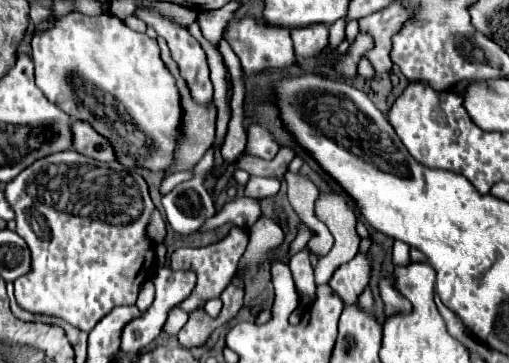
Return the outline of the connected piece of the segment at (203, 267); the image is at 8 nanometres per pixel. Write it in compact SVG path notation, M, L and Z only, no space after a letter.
M234 226L228 232L228 236L222 238L220 242L216 242L216 244L210 244L210 246L204 246L204 248L180 248L180 250L172 252L170 270L192 270L192 272L196 272L197 276L194 290L182 304L178 304L178 308L190 312L190 310L202 306L206 300L218 298L220 292L234 278L236 268L238 268L238 260L242 258L246 246L248 246L248 232L244 228L240 228L240 226Z

